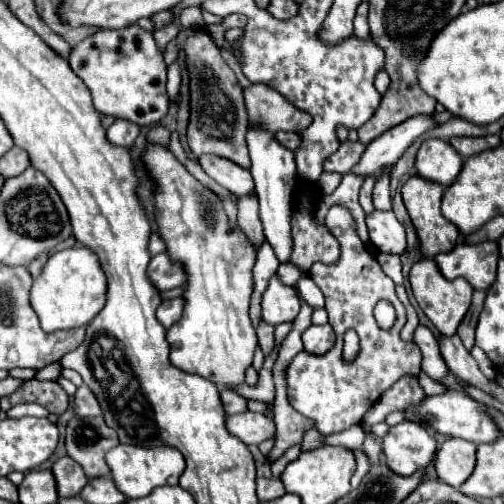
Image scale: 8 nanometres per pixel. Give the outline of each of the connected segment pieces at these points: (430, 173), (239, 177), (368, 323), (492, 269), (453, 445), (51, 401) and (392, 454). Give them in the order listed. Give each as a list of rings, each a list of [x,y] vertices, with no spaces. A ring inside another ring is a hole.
[[[429,138],[421,144],[415,160],[415,170],[419,176],[439,182],[443,186],[453,184],[453,180],[459,176],[463,168],[463,158],[457,154],[457,150],[439,138]]]
[[[203,154],[197,160],[199,160],[201,168],[207,172],[207,176],[211,176],[217,184],[227,188],[229,192],[233,192],[237,196],[245,196],[245,194],[253,192],[255,184],[253,184],[251,172],[237,166],[235,162],[221,158],[221,156],[213,156],[213,154]]]
[[[331,206],[325,218],[325,226],[337,238],[341,246],[341,256],[337,264],[317,262],[311,266],[309,276],[321,288],[325,296],[325,310],[329,312],[329,324],[337,334],[337,344],[325,356],[309,356],[307,352],[299,352],[285,370],[287,380],[287,398],[291,406],[313,420],[313,428],[321,434],[333,434],[347,430],[353,424],[359,424],[363,414],[371,408],[371,404],[391,388],[403,374],[419,374],[421,352],[417,344],[403,342],[399,332],[405,324],[405,306],[399,302],[395,294],[395,282],[381,270],[379,262],[365,252],[363,242],[357,236],[355,220],[345,206]],[[377,300],[389,300],[397,310],[397,320],[393,328],[381,330],[373,316],[373,306]],[[353,328],[361,338],[361,354],[353,364],[345,364],[341,360],[343,337],[345,330]]]
[[[459,242],[451,252],[433,258],[447,280],[465,278],[475,290],[487,290],[495,280],[499,248],[497,242],[463,244]]]
[[[447,438],[435,456],[435,470],[439,480],[459,488],[475,468],[477,444],[461,438]]]
[[[27,380],[17,388],[17,392],[11,398],[1,398],[1,410],[7,412],[13,402],[37,402],[45,406],[53,414],[63,414],[69,406],[69,396],[57,382],[39,382],[39,380]]]
[[[399,422],[383,438],[385,464],[399,476],[423,470],[435,456],[435,438],[415,422]]]

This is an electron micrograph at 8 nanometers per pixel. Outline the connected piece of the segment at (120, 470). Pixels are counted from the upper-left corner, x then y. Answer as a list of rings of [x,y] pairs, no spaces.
[[[119,444],[117,448],[107,452],[107,464],[111,468],[111,478],[115,486],[127,496],[127,498],[143,498],[157,486],[175,486],[179,482],[179,476],[185,470],[185,460],[177,448],[171,446],[131,446],[131,444]]]

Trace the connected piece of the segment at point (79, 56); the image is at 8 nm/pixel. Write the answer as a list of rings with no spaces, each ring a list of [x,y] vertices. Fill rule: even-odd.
[[[139,26],[123,28],[121,32],[95,32],[71,48],[67,62],[89,88],[93,108],[101,116],[151,126],[167,114],[167,66],[151,32]]]

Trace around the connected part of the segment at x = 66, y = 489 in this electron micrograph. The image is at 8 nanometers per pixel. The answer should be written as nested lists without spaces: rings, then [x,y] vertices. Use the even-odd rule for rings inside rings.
[[[69,456],[59,458],[51,470],[57,480],[57,490],[59,490],[61,498],[79,496],[81,488],[87,484],[87,476],[85,476],[83,468],[75,460],[71,460]]]

